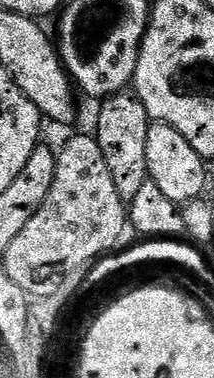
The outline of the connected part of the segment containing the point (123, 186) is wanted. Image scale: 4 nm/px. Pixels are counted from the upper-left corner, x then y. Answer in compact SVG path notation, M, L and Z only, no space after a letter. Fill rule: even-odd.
M131 92L113 94L102 99L100 106L103 107L99 110L99 123L93 129L93 137L101 144L101 153L105 156L109 173L113 175L117 196L129 204L149 180L149 163L145 151L152 121L145 112L145 104L141 104L141 100Z

